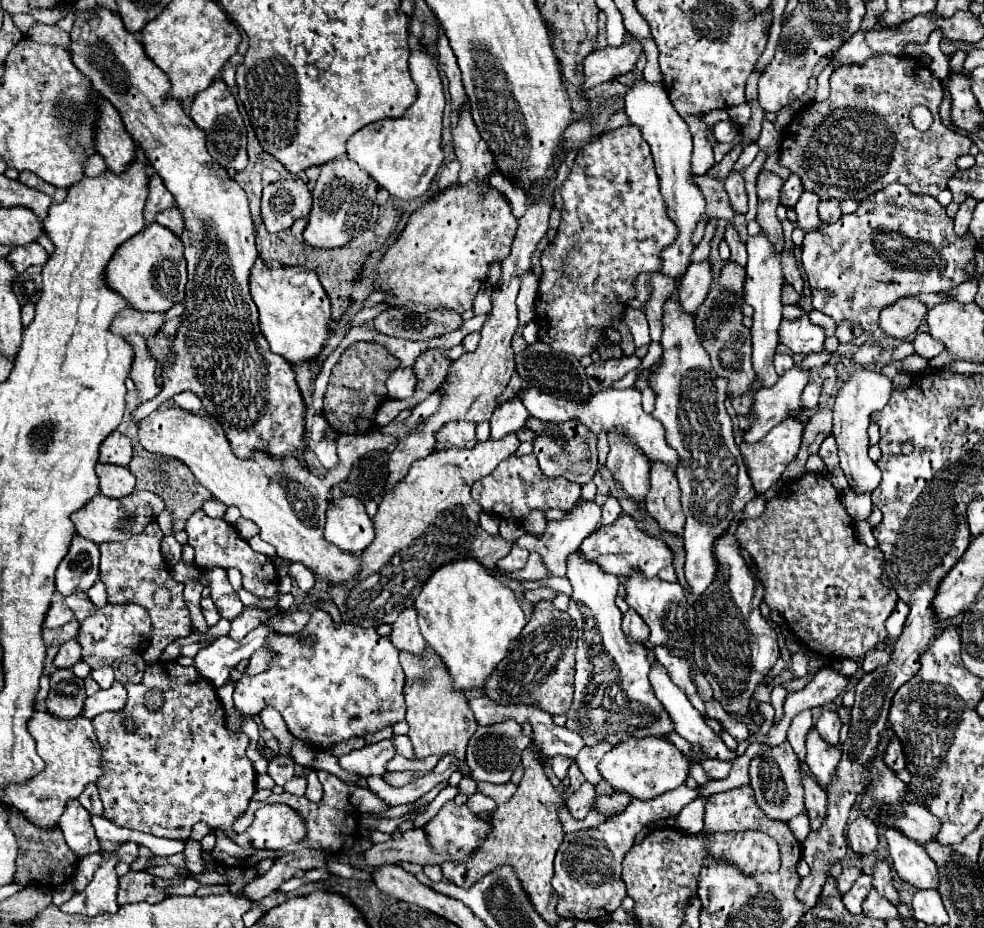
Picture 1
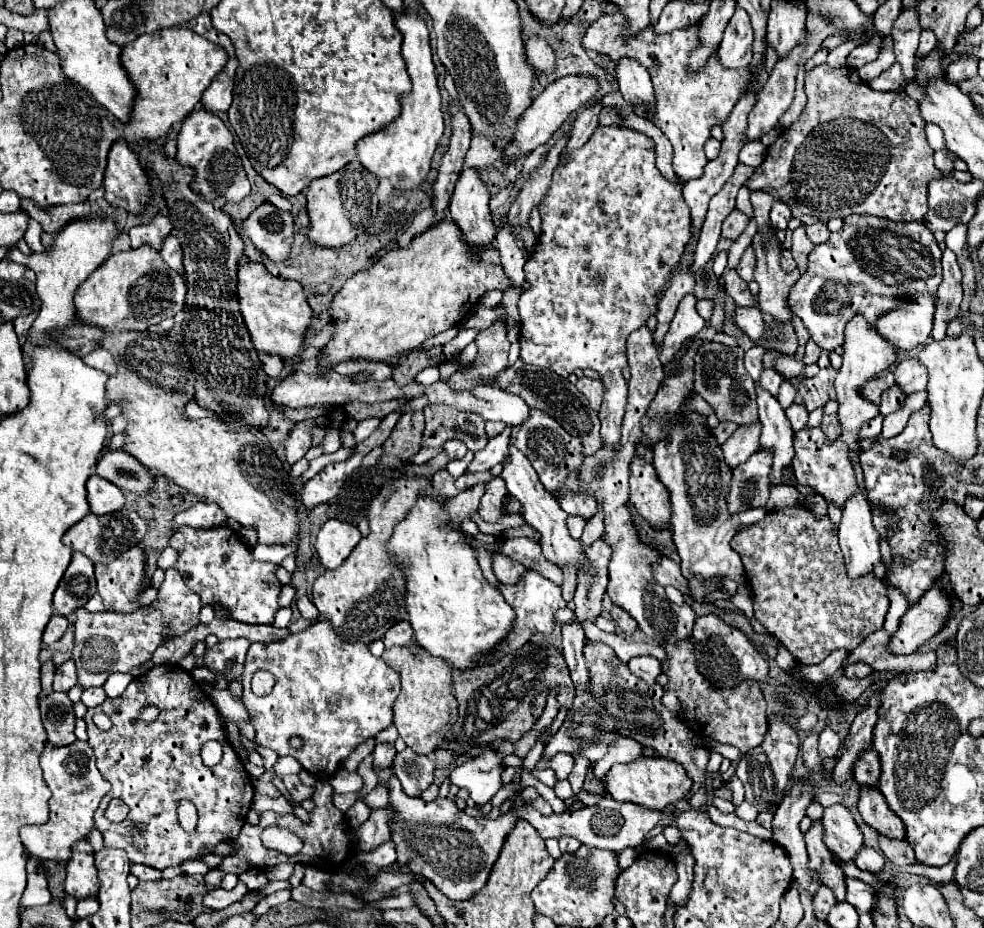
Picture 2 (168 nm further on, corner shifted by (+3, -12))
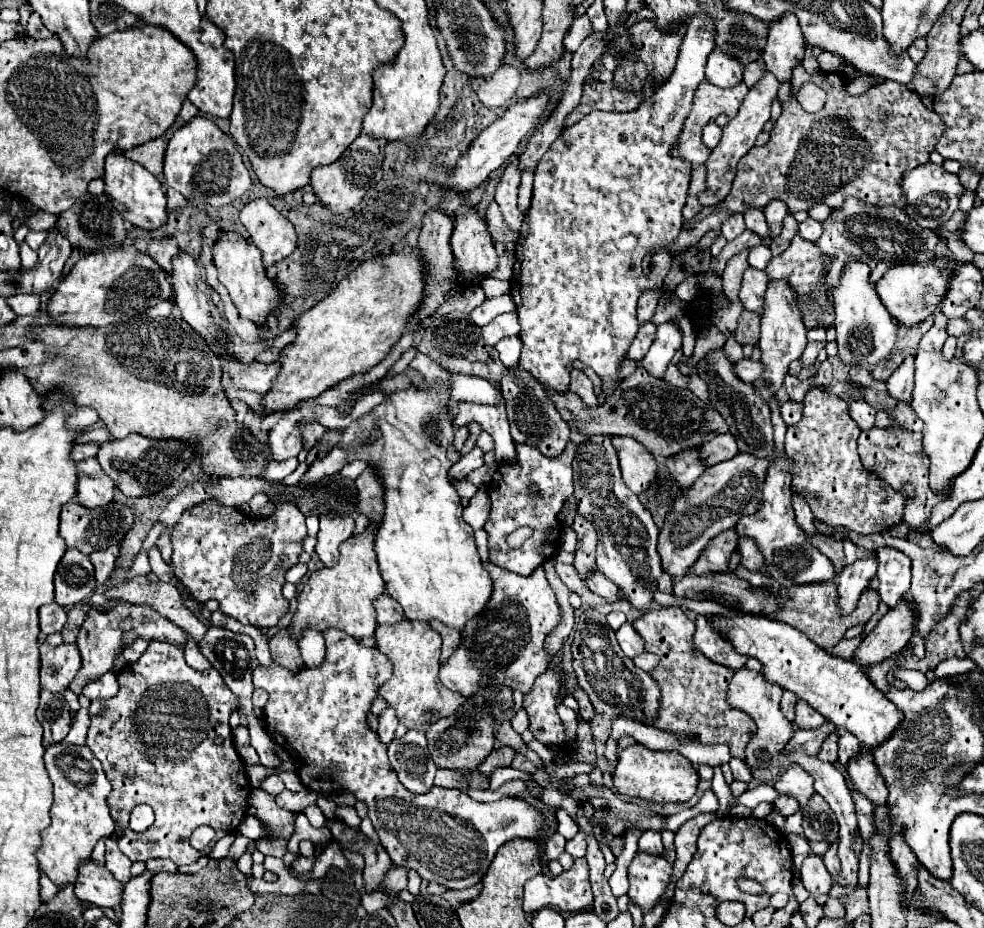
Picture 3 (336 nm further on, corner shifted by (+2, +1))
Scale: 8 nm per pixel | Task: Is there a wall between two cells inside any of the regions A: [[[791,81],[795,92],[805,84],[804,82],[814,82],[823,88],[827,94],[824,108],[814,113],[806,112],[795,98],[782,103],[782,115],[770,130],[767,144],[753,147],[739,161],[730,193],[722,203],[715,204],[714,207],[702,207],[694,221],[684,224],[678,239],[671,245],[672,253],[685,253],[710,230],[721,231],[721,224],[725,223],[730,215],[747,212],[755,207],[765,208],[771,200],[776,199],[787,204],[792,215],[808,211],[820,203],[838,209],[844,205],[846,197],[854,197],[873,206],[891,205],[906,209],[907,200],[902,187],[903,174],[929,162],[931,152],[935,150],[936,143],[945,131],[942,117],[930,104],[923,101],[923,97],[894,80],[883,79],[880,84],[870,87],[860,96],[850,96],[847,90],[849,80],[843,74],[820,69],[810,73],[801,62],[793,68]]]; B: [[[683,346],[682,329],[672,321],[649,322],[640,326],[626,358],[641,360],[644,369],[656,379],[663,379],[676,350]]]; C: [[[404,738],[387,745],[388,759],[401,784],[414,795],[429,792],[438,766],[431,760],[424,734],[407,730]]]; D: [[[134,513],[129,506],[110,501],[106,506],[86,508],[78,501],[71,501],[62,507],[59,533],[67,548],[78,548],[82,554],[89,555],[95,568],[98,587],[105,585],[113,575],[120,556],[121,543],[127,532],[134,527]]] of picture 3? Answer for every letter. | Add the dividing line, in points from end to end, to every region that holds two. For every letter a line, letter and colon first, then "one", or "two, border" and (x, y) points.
A: one
B: two, border (658, 324), (655, 336), (641, 360)
C: one
D: two, border (120, 545), (115, 543), (106, 549), (93, 551), (89, 555)

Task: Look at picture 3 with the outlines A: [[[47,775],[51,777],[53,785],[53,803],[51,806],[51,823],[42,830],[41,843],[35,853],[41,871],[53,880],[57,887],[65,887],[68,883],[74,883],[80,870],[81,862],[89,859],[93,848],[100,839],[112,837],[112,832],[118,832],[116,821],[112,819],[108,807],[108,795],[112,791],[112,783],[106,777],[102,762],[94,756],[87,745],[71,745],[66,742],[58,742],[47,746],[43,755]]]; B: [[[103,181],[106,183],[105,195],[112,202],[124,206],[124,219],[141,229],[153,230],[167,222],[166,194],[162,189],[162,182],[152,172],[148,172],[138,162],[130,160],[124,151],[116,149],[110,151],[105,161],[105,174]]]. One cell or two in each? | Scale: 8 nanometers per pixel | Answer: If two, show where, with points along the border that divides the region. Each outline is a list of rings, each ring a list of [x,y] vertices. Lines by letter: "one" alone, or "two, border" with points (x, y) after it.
A: one
B: one

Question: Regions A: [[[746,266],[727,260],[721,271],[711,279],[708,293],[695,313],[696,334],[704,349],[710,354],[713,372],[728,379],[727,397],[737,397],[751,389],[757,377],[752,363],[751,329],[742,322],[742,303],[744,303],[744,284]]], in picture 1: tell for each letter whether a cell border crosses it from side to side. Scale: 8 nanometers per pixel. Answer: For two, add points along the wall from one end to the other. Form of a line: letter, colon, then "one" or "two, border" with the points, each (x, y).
A: one

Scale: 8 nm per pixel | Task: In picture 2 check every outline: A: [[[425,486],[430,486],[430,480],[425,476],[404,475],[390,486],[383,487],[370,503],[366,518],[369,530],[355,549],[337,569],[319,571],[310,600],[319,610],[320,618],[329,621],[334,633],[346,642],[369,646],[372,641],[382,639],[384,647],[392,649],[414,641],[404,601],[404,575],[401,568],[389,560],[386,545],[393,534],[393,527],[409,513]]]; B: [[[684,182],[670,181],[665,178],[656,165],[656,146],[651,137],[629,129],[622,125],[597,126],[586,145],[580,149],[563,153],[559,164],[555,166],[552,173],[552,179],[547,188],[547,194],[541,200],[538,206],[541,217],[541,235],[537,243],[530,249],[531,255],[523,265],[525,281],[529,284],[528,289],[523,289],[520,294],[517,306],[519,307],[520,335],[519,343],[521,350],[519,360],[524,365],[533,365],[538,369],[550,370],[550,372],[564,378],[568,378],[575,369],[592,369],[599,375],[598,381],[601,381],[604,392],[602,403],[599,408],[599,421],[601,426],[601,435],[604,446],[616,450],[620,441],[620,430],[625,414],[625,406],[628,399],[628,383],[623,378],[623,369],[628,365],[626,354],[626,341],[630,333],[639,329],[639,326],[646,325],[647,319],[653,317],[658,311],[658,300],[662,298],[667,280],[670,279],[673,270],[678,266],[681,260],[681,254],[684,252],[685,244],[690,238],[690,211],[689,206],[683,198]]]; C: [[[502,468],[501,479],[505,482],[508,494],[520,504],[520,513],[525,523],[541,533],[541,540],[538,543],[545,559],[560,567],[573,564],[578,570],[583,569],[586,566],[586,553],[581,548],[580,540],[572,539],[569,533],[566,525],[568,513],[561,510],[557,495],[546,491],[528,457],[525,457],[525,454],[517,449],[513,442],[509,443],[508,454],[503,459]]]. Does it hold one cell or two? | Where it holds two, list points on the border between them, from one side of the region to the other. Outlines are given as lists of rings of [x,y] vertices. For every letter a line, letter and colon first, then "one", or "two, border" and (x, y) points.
A: two, border (407, 620), (399, 620), (393, 624), (384, 633), (382, 638)
B: one
C: one

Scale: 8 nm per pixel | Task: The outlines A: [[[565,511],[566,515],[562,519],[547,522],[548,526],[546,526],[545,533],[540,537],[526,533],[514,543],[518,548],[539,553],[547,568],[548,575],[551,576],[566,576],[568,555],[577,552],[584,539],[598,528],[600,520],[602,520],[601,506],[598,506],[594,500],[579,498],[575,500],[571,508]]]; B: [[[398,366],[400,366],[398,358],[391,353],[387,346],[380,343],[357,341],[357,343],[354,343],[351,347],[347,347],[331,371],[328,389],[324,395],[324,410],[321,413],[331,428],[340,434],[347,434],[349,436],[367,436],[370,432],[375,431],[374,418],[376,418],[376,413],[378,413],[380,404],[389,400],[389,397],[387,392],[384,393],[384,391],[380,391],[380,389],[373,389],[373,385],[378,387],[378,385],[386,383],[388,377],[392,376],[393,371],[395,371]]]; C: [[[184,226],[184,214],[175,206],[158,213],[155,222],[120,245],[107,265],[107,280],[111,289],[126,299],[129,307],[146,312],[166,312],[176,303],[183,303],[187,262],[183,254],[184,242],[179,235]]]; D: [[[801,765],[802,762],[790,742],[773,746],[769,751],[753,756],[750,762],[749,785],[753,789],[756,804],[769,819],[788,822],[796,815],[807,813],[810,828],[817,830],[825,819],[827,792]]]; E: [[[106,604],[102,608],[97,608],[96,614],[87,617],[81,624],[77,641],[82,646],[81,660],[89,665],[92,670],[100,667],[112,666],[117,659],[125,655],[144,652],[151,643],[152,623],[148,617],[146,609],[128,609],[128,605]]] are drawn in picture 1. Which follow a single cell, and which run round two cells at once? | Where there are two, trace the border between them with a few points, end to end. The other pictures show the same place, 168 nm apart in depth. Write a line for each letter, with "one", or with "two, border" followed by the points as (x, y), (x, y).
A: one
B: one
C: two, border (155, 222), (169, 228), (178, 236)
D: two, border (800, 765), (798, 771), (804, 792), (803, 803), (808, 813)
E: one

